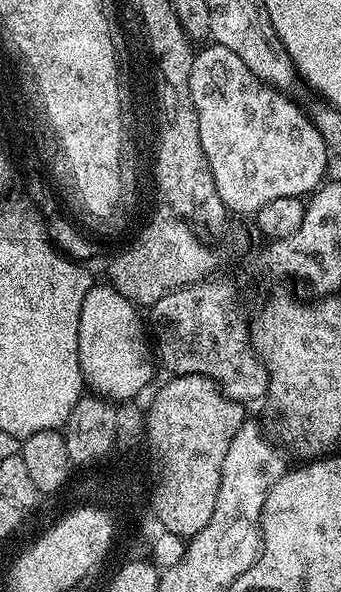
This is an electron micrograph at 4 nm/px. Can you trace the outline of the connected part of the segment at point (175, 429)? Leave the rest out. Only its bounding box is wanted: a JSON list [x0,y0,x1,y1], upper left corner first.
[149,374,246,540]

